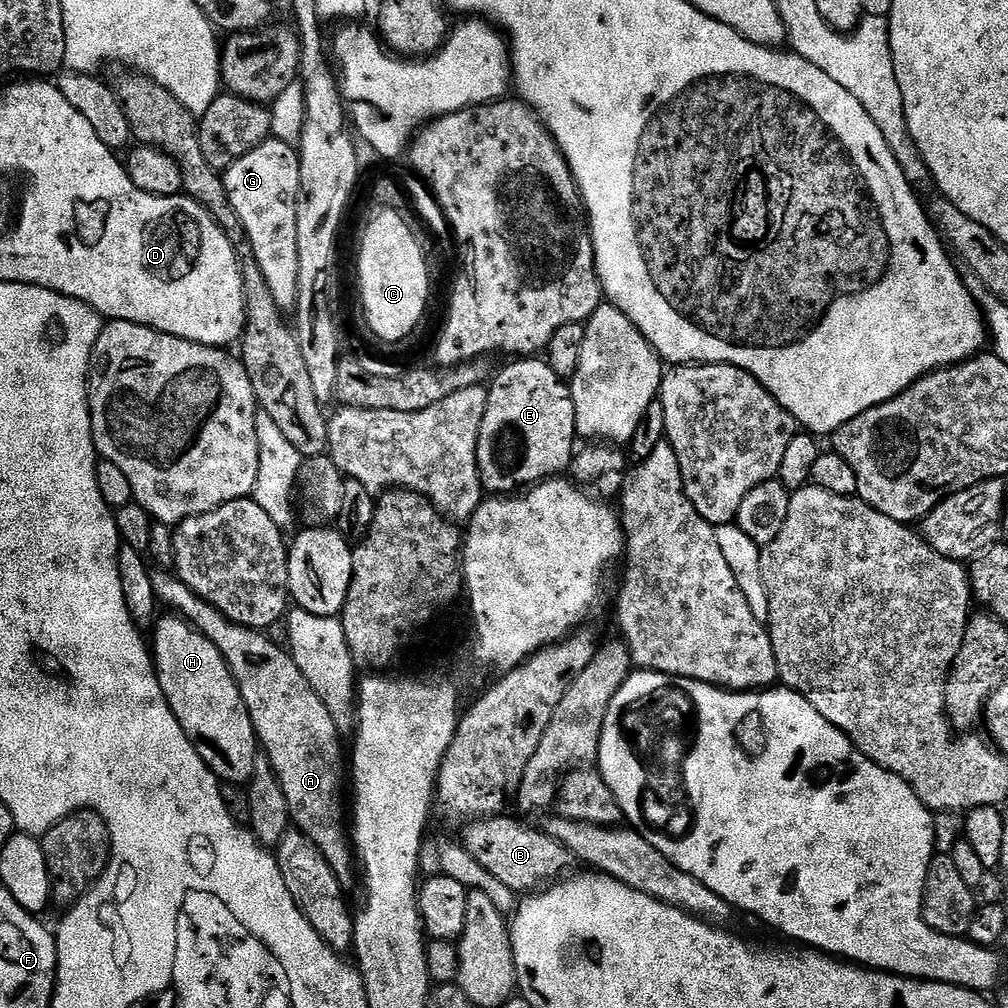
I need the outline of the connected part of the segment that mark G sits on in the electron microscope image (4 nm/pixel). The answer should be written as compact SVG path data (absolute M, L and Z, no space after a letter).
M276 139L263 140L254 150L250 150L250 154L242 154L242 158L238 158L238 162L223 169L222 175L226 186L226 198L230 198L230 206L242 222L248 244L254 250L254 258L258 262L258 270L262 270L262 275L266 278L266 286L270 288L270 294L274 296L274 302L282 310L292 310L296 307L296 294L298 292L296 199L300 185L300 153L293 145L291 148L286 141Z

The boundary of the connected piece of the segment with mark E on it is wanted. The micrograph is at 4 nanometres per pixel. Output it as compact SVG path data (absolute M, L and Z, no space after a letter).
M520 358L508 362L494 380L495 376L491 381L492 388L490 384L487 389L486 414L482 418L476 451L478 474L485 493L516 494L542 480L551 480L567 473L578 444L571 387L560 380L558 374L554 374L548 363L540 358Z

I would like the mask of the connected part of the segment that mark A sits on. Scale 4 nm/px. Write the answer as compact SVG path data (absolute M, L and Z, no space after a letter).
M156 570L152 573L152 581L154 582L154 594L156 595L157 601L161 605L164 604L165 609L171 610L175 615L182 617L183 620L187 620L188 623L194 625L202 635L206 638L210 638L214 642L214 646L218 648L222 654L222 658L226 660L232 671L232 676L236 679L236 685L238 690L242 694L242 702L246 702L246 710L250 714L252 719L252 725L256 731L256 739L259 747L262 749L263 755L267 756L270 766L274 770L274 774L278 778L278 782L282 786L282 794L286 794L286 806L288 807L288 814L291 823L295 825L301 832L305 832L315 844L318 846L318 850L322 850L322 854L326 858L326 862L330 862L330 866L334 870L334 874L340 879L341 884L348 886L351 885L352 880L352 864L354 868L354 849L350 843L349 833L346 831L346 804L340 801L340 783L345 783L346 780L346 756L340 753L340 740L342 740L342 734L334 726L334 718L330 718L330 710L326 710L326 706L322 706L322 698L318 698L318 694L314 694L314 690L310 690L310 682L306 682L306 678L302 674L302 670L298 670L298 666L292 661L291 655L283 647L279 648L272 640L267 640L263 631L256 631L254 629L247 628L246 626L236 625L234 622L227 620L214 606L208 604L201 597L198 596L190 588L190 586L183 583L179 576L173 574L168 570Z

